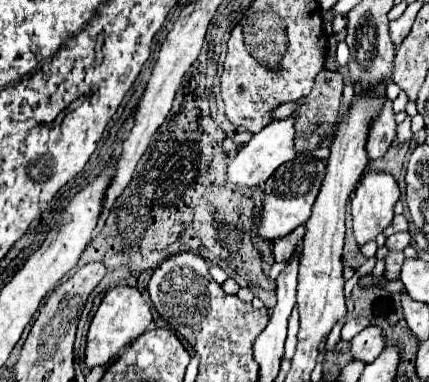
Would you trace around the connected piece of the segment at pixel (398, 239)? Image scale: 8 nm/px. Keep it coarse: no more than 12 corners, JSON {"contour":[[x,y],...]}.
{"contour":[[410,232],[386,238],[388,250],[404,250],[412,242]]}

